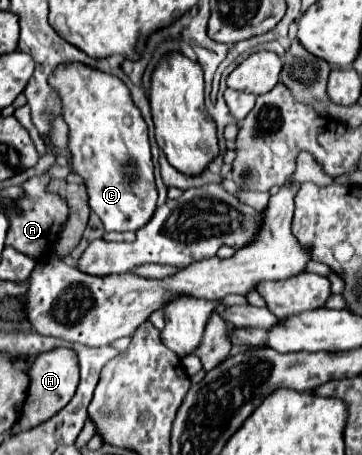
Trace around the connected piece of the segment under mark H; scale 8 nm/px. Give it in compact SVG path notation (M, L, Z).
M58 347L52 351L46 351L42 355L38 355L28 371L30 375L30 389L28 389L28 399L22 407L20 413L20 421L18 427L22 431L28 431L44 421L48 421L50 417L54 417L62 407L66 407L70 403L70 399L76 393L80 375L78 375L78 357L72 349L68 347Z

